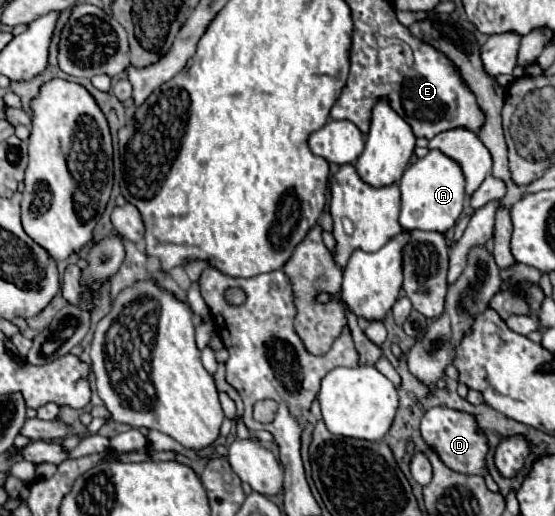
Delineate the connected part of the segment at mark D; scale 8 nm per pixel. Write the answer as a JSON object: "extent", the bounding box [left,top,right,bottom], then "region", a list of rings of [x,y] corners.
{"extent":[420,406,498,492],"region":[[[444,406],[432,408],[432,410],[428,410],[428,412],[424,414],[420,432],[422,432],[422,438],[428,442],[428,446],[438,452],[438,456],[442,458],[442,462],[444,462],[448,468],[452,468],[452,470],[456,470],[456,472],[462,472],[462,474],[482,474],[482,476],[486,478],[488,488],[490,488],[492,492],[498,492],[496,482],[492,482],[492,478],[490,478],[490,476],[486,474],[486,470],[484,470],[484,458],[486,458],[486,452],[488,452],[486,438],[478,432],[476,420],[474,420],[470,414],[456,412],[456,410],[444,408]]]}

